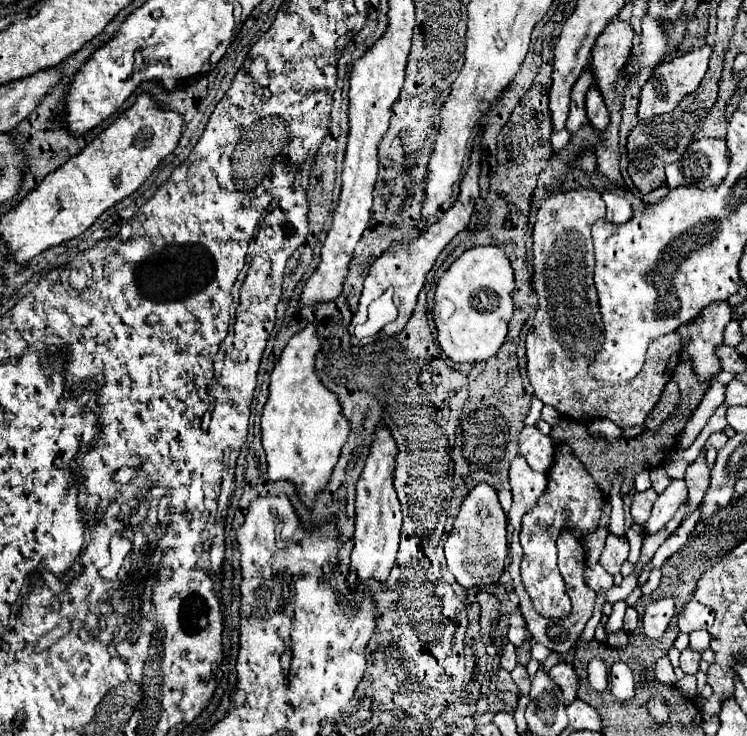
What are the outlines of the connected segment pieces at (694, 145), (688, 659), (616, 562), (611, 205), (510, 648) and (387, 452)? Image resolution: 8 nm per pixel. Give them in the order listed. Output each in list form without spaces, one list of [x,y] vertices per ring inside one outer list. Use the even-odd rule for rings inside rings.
[[[694,139],[678,161],[666,167],[666,185],[694,185],[708,189],[720,185],[728,173],[728,147],[724,139]]]
[[[684,649],[680,653],[680,669],[684,673],[690,673],[690,675],[698,673],[698,663],[700,663],[700,653],[694,653],[692,649]]]
[[[610,533],[606,539],[604,551],[600,553],[600,565],[610,573],[620,573],[620,567],[628,559],[630,550],[629,541],[626,537],[617,537]]]
[[[602,191],[602,199],[606,203],[606,219],[610,223],[620,225],[632,217],[632,207],[624,195],[618,195],[612,191]]]
[[[506,643],[502,657],[500,657],[500,667],[506,671],[512,671],[516,667],[516,647],[512,643]]]
[[[382,425],[374,433],[372,449],[366,459],[366,467],[356,487],[356,531],[354,531],[354,549],[350,553],[350,573],[356,575],[356,585],[368,579],[376,579],[378,583],[386,583],[398,551],[402,513],[400,503],[396,499],[396,491],[392,487],[394,473],[394,457],[398,449],[390,435],[390,431]]]

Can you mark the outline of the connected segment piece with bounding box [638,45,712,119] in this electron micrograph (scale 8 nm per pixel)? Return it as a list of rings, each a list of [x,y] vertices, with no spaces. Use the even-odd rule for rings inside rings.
[[[704,45],[702,49],[690,51],[686,55],[678,55],[672,61],[662,63],[654,73],[652,79],[646,81],[646,85],[642,87],[640,93],[640,105],[638,105],[638,117],[646,119],[652,115],[662,115],[662,113],[670,113],[678,107],[678,103],[682,101],[682,95],[688,95],[692,91],[696,91],[696,87],[700,85],[700,81],[706,75],[708,69],[708,59],[712,55],[712,49],[708,45]]]

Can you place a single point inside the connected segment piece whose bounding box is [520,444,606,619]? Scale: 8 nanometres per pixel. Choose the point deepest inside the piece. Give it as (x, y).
(562, 506)

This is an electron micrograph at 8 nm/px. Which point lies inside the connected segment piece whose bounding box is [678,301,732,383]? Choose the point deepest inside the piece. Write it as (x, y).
(701, 338)

